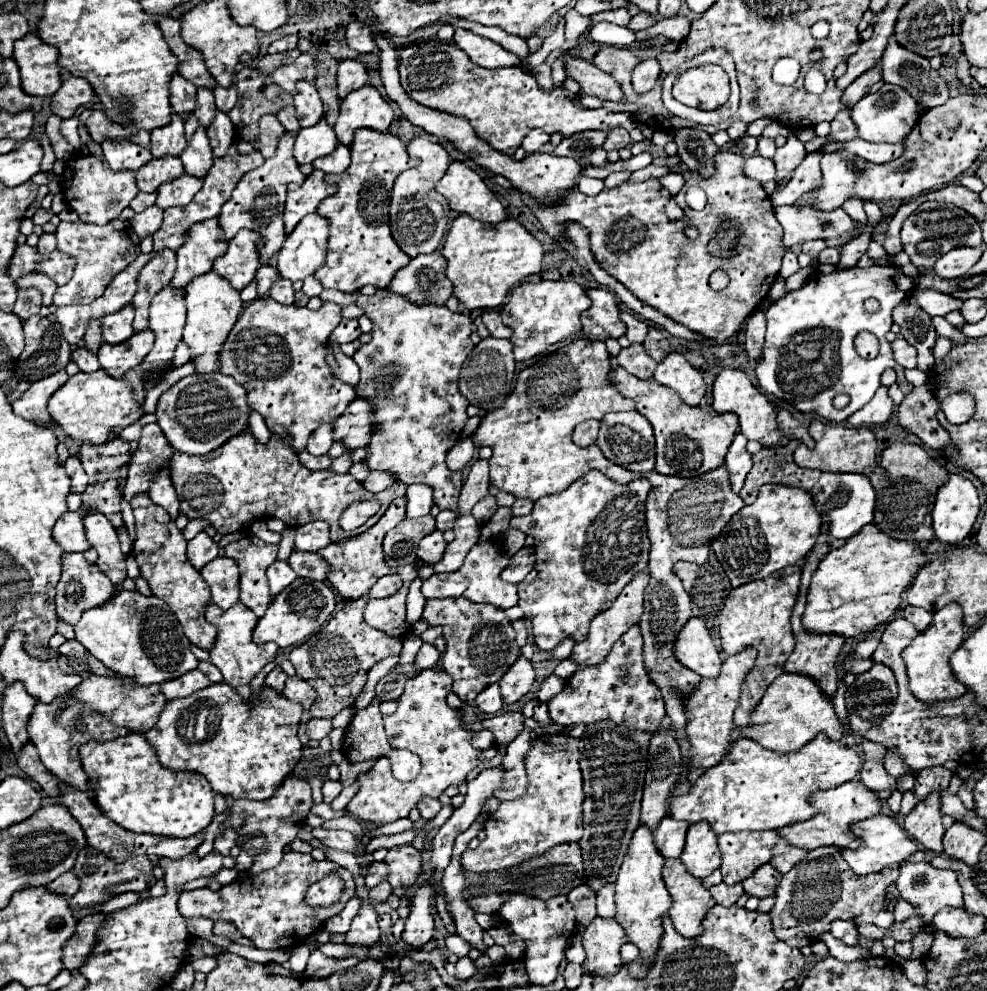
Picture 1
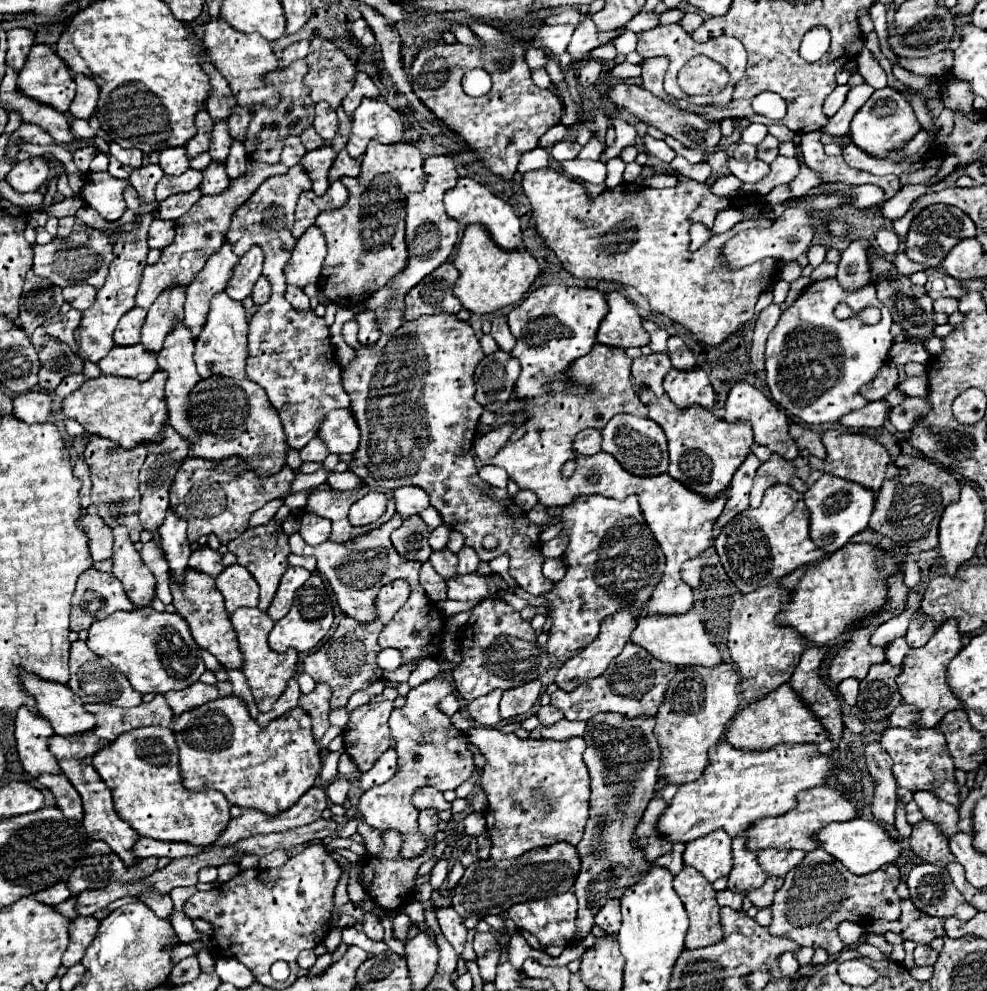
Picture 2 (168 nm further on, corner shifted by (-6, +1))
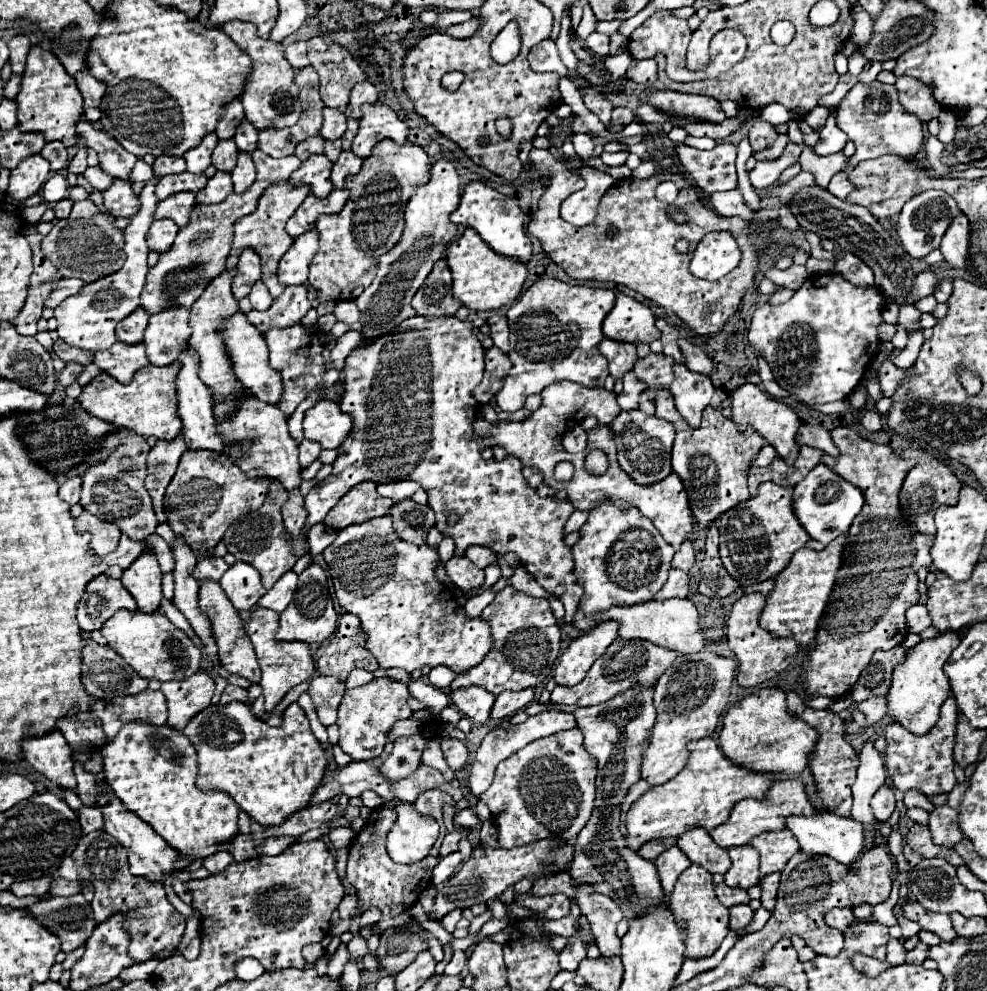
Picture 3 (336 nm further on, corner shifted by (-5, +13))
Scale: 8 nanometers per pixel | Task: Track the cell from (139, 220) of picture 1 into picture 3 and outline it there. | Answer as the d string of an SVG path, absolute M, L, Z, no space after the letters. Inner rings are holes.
M156 219L150 229L148 229L148 235L146 235L146 241L148 241L148 247L152 251L168 251L170 245L174 243L174 237L178 233L178 227L176 223L170 223L170 219Z

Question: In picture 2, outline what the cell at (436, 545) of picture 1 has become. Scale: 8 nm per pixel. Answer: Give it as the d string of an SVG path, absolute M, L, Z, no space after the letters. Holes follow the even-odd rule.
M449 549L443 551L433 551L431 553L431 565L443 579L453 579L457 577L457 555L453 555Z

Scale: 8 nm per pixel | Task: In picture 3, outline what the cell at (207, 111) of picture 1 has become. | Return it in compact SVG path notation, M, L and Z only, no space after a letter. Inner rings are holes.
M222 139L222 141L218 141L218 145L212 153L212 165L220 171L230 173L236 163L236 155L238 155L238 149L234 147L234 139Z

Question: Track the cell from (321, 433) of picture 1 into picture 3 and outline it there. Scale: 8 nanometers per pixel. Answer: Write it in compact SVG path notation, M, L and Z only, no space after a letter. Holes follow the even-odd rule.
M304 439L300 445L298 445L298 451L300 451L300 465L302 467L308 467L322 451L322 447L318 447L318 443L310 441L310 439Z

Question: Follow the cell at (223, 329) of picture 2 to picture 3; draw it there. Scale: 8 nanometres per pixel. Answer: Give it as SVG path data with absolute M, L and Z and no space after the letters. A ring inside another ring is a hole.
M236 311L230 319L224 319L222 331L218 331L226 343L226 351L230 355L230 361L234 363L234 375L238 377L238 381L252 393L258 395L258 399L266 401L266 403L278 403L280 393L282 393L282 381L280 381L280 373L274 371L268 365L268 347L264 343L264 337L260 335L260 331L248 323L246 315L242 311Z

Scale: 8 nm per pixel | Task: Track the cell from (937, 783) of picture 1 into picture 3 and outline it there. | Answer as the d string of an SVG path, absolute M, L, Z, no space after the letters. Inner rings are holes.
M936 805L930 811L928 827L932 831L932 837L934 837L936 845L954 847L964 837L960 827L958 827L958 811L948 807L948 805L942 805L942 807Z

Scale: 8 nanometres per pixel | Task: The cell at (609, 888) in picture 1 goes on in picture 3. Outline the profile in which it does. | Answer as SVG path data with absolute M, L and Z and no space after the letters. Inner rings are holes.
M573 882L576 902L582 915L590 921L596 945L602 955L620 955L620 939L616 937L616 925L624 919L622 909L606 895L594 891L587 883Z

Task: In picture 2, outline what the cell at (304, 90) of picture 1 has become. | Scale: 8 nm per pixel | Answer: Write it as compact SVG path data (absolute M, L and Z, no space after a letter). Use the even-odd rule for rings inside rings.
M327 103L315 105L315 123L313 123L313 127L325 141L331 141L337 135L337 113Z

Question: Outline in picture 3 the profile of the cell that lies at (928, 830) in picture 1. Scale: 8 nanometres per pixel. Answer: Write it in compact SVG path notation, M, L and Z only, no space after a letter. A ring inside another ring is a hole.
M914 823L914 825L910 827L910 831L906 833L906 843L908 843L916 853L920 853L922 857L942 857L942 859L946 859L948 863L952 863L954 867L960 867L960 865L962 865L962 857L960 857L954 849L934 845L932 835L930 835L930 829L928 829L928 827L922 827L922 825L918 825L918 823Z

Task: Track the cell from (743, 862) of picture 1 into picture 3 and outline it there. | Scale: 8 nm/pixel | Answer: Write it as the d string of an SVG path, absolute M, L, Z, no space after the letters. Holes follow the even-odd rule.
M740 845L730 847L728 855L732 859L732 867L724 873L724 883L728 887L742 887L742 889L758 885L760 881L758 851L754 851L754 847L750 845Z

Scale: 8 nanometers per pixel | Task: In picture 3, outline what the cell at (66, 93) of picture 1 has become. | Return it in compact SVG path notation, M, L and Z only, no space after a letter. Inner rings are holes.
M78 71L78 75L74 75L76 83L78 83L78 89L84 97L84 109L88 107L100 107L100 99L106 91L106 85L98 79L94 79L88 71Z

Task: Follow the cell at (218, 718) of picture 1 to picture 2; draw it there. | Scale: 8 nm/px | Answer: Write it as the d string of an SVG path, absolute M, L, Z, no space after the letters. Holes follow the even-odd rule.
M235 695L219 697L211 703L205 703L203 707L197 707L195 711L183 713L181 719L173 721L173 731L179 745L183 785L189 791L215 789L215 791L221 791L231 805L237 805L243 809L257 809L265 815L277 815L293 807L299 801L299 797L313 787L315 777L321 771L319 745L315 743L311 733L311 719L301 707L295 707L295 711L287 711L287 715L271 721L269 727L261 727L249 715L241 699L237 699ZM209 741L217 743L215 751L203 747Z

